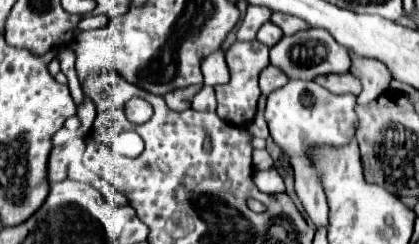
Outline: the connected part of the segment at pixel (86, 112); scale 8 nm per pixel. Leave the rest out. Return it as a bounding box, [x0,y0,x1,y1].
[77,98,95,132]

